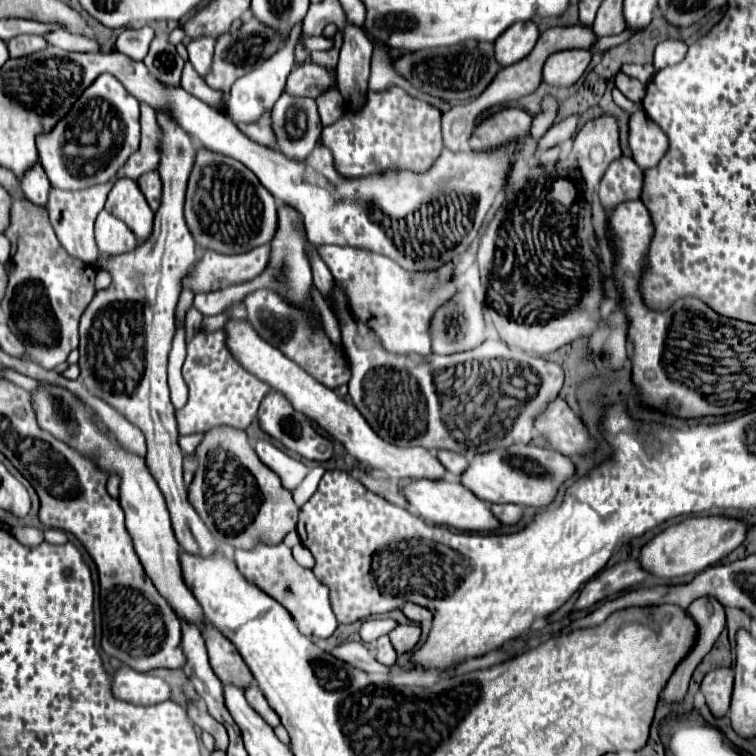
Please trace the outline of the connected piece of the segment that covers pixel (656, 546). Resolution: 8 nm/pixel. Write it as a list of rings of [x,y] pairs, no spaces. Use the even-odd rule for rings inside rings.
[[[695,516],[669,526],[661,534],[657,534],[651,542],[647,542],[641,550],[639,562],[651,574],[661,578],[685,576],[685,574],[699,574],[705,568],[719,562],[723,554],[733,552],[745,538],[749,526],[743,520],[727,518],[727,516]]]

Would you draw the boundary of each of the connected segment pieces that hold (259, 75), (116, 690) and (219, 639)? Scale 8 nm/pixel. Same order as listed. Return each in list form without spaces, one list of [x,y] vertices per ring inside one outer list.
[[[302,21],[297,23],[297,28],[293,28],[291,32],[291,38],[285,42],[285,46],[275,54],[271,56],[269,60],[265,60],[265,64],[261,64],[259,68],[255,68],[253,72],[245,74],[243,78],[239,78],[233,88],[231,88],[231,98],[229,98],[229,116],[233,122],[253,122],[257,120],[267,108],[273,108],[273,104],[277,102],[277,98],[283,94],[285,90],[285,80],[289,76],[289,72],[293,70],[295,66],[295,60],[293,60],[293,48],[297,44],[297,38],[299,38],[299,32],[301,32]]]
[[[117,668],[113,674],[111,692],[117,700],[131,702],[137,706],[153,706],[157,702],[169,700],[169,686],[151,674],[141,674],[131,668]]]
[[[209,622],[205,624],[203,632],[205,632],[203,638],[207,644],[209,664],[215,672],[215,676],[223,684],[237,684],[237,688],[241,688],[241,690],[249,688],[249,684],[253,684],[253,676],[251,676],[247,664],[243,662],[241,654],[237,652],[237,648]]]

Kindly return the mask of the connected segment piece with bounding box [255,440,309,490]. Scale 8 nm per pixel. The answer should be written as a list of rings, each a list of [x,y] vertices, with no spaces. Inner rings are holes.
[[[257,440],[255,452],[257,452],[257,456],[259,456],[273,472],[277,472],[277,476],[281,476],[281,482],[283,482],[285,488],[289,488],[289,490],[295,490],[295,488],[303,482],[303,478],[309,474],[309,468],[307,468],[303,462],[287,456],[285,452],[281,452],[279,448],[275,448],[275,446],[273,446],[271,442],[267,442],[267,440]]]

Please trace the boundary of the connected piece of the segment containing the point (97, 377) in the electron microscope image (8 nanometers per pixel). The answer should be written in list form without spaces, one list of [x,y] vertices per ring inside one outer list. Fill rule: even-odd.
[[[155,110],[157,112],[157,124],[161,124],[161,164],[157,166],[157,172],[163,182],[163,194],[161,194],[161,206],[155,212],[155,226],[153,234],[147,242],[137,246],[133,252],[119,254],[119,256],[101,256],[95,262],[97,270],[107,270],[113,278],[111,286],[107,290],[101,290],[95,294],[91,304],[81,316],[79,322],[79,368],[81,368],[81,382],[87,386],[87,390],[113,406],[117,412],[121,412],[131,424],[141,428],[141,432],[147,438],[147,456],[145,462],[149,464],[149,472],[159,484],[167,510],[171,514],[173,532],[177,536],[177,542],[181,544],[183,552],[193,552],[193,556],[211,556],[217,550],[217,542],[211,538],[209,530],[205,528],[203,520],[197,516],[193,506],[187,500],[187,490],[183,484],[183,452],[179,448],[179,432],[175,424],[175,408],[169,400],[169,386],[167,386],[167,358],[169,358],[169,344],[173,342],[173,310],[177,306],[177,298],[181,294],[181,282],[185,274],[191,270],[191,266],[197,262],[195,252],[195,240],[185,224],[183,218],[183,202],[185,202],[185,188],[187,178],[193,168],[197,142],[169,116],[167,110]]]

